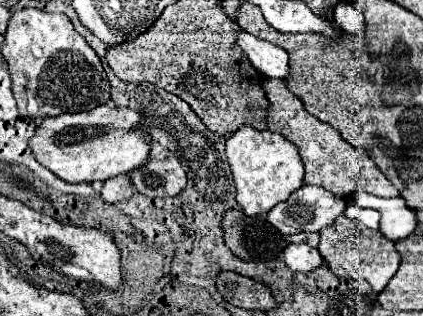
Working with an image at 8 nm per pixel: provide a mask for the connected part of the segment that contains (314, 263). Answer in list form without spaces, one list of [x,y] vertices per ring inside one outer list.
[[[307,243],[287,245],[287,249],[283,251],[283,259],[285,259],[287,267],[293,271],[313,271],[323,265],[323,257],[317,253],[315,247],[307,245]]]

